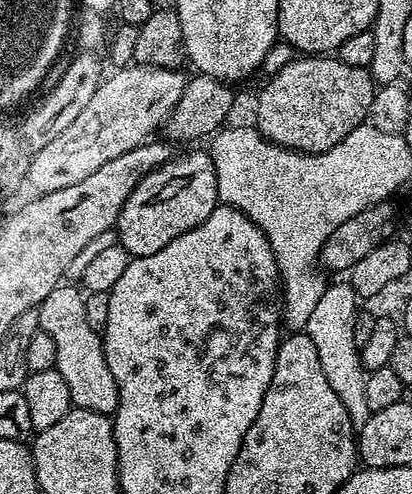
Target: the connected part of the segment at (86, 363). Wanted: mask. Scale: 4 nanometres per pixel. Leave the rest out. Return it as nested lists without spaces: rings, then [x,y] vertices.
[[[59,283],[53,290],[49,290],[49,294],[45,294],[39,304],[39,327],[45,334],[49,334],[49,338],[53,338],[57,346],[55,369],[69,385],[72,405],[99,412],[102,416],[111,416],[119,401],[119,391],[117,382],[113,382],[113,374],[109,374],[109,362],[105,362],[103,337],[93,330],[93,326],[89,326],[85,315],[86,301],[87,296],[74,283]]]

